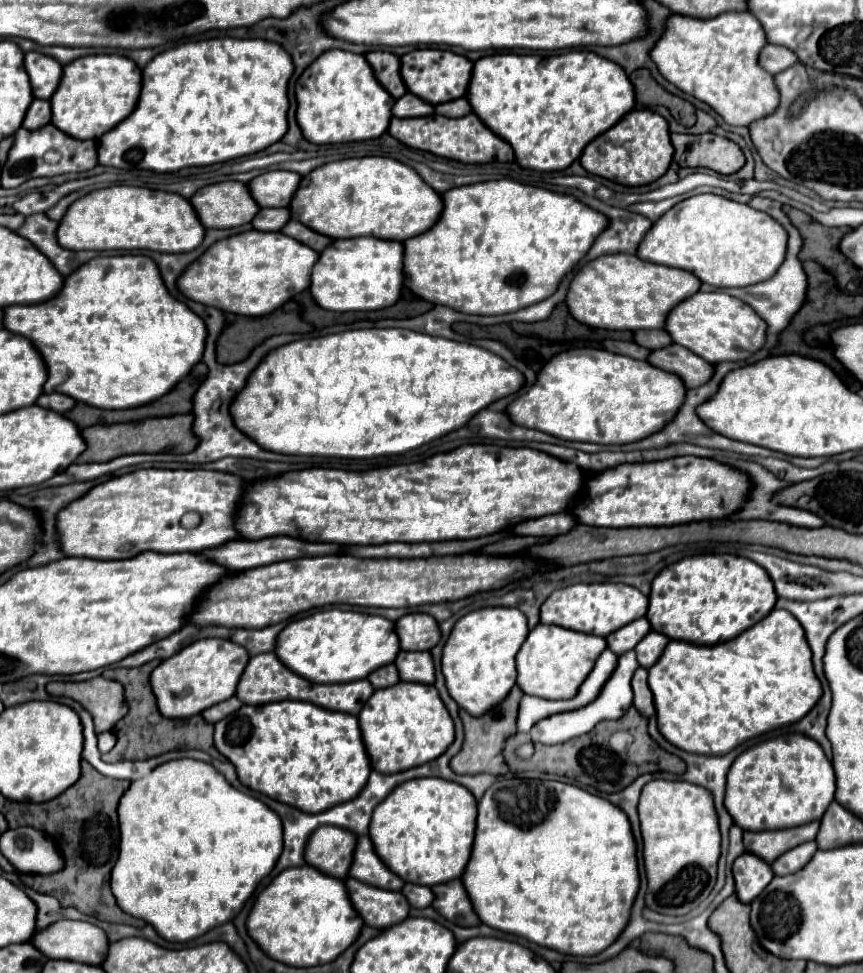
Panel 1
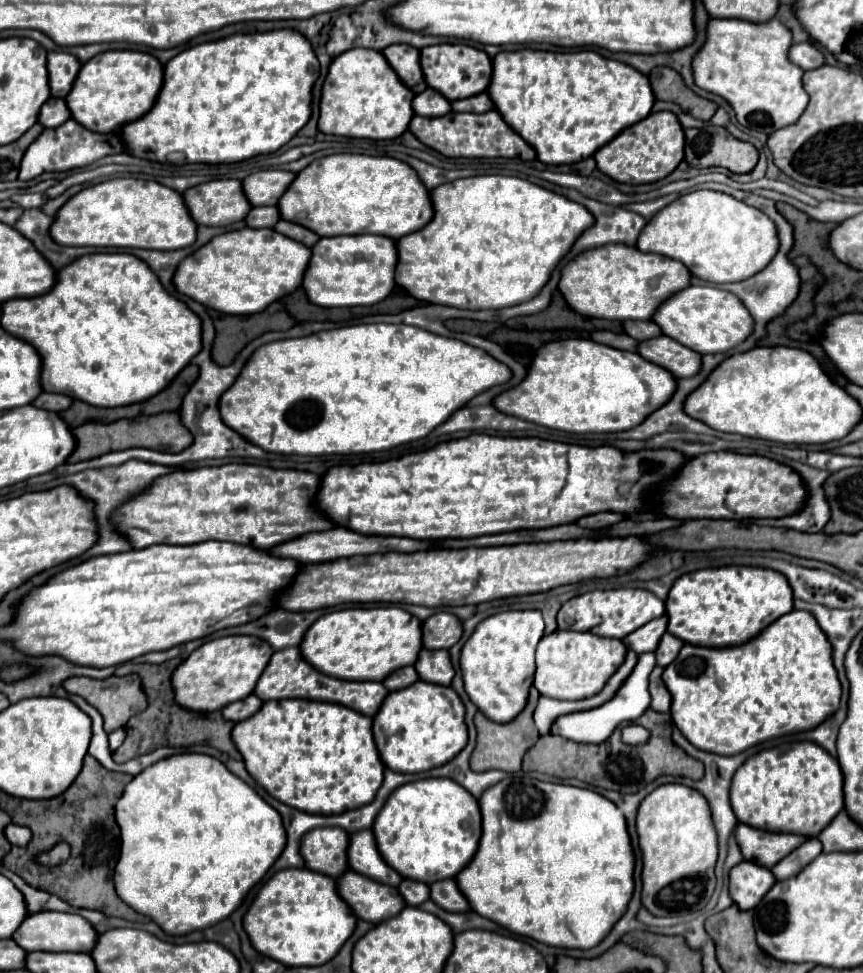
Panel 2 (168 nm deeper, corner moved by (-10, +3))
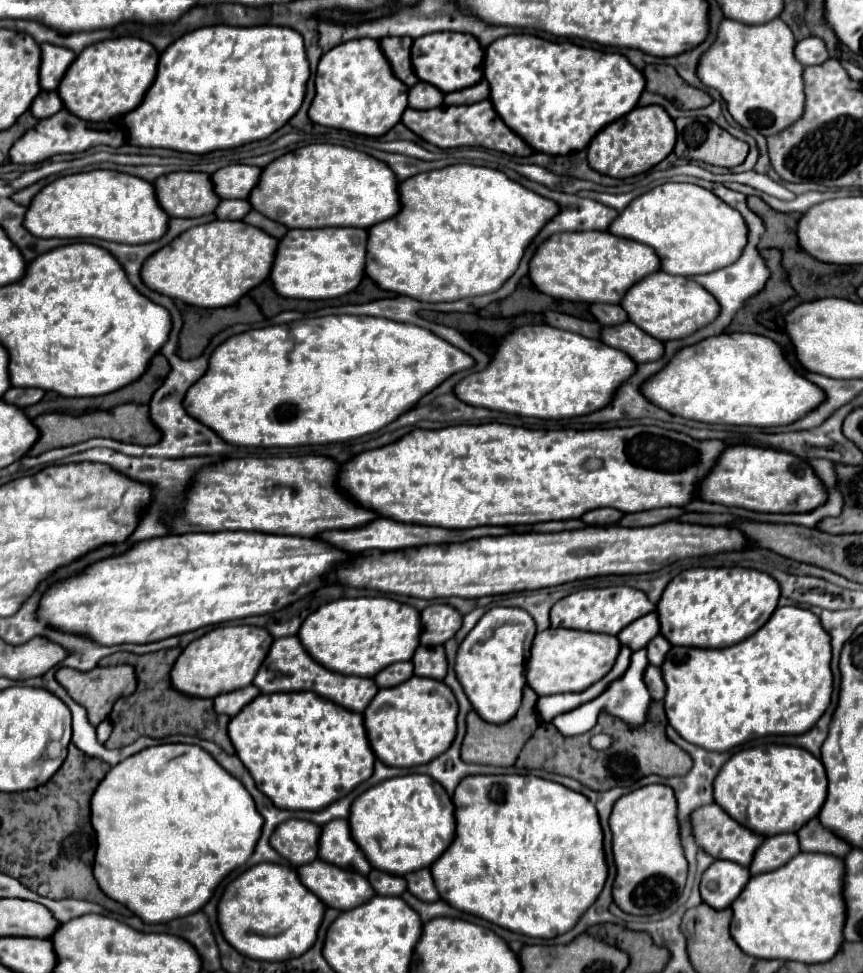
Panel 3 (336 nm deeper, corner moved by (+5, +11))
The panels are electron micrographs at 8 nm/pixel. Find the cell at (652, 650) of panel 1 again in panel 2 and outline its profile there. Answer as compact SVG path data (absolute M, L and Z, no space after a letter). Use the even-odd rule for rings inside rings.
M665 632L665 634L663 634L663 638L661 638L661 642L659 642L659 646L657 646L657 650L655 650L659 666L663 666L663 668L665 668L667 664L671 664L671 662L675 660L675 656L679 654L681 646L683 646L683 642L681 642L679 638L675 638L673 634Z

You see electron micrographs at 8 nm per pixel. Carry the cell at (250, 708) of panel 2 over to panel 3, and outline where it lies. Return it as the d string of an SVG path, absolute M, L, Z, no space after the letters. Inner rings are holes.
M246 686L228 694L220 694L214 704L216 704L216 712L218 714L228 714L228 716L236 716L248 702L252 702L256 696L260 694L260 690L256 686Z

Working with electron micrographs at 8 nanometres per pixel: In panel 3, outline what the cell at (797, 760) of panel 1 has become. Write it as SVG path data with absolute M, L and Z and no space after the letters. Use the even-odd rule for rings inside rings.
M764 744L756 748L746 748L734 754L720 770L714 782L714 800L722 806L740 826L748 826L748 830L760 836L774 836L784 832L798 832L808 820L816 818L824 800L826 800L826 772L818 758L814 758L808 750L796 746L778 746Z

